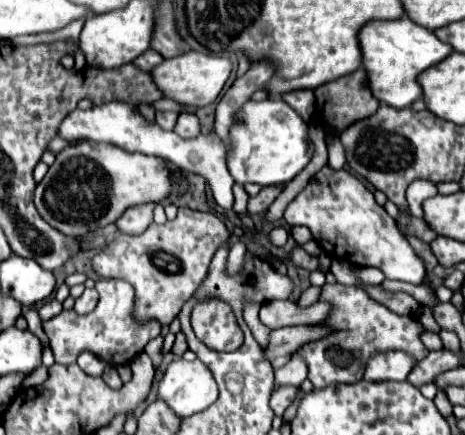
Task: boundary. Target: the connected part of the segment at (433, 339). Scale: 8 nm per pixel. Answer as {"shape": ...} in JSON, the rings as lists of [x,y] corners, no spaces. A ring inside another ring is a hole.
{"shape":[[[424,330],[422,336],[420,336],[420,340],[422,340],[422,344],[424,344],[426,348],[430,348],[430,350],[438,350],[438,348],[442,348],[442,340],[440,340],[440,336],[438,336],[436,332],[428,332],[428,330]]]}

